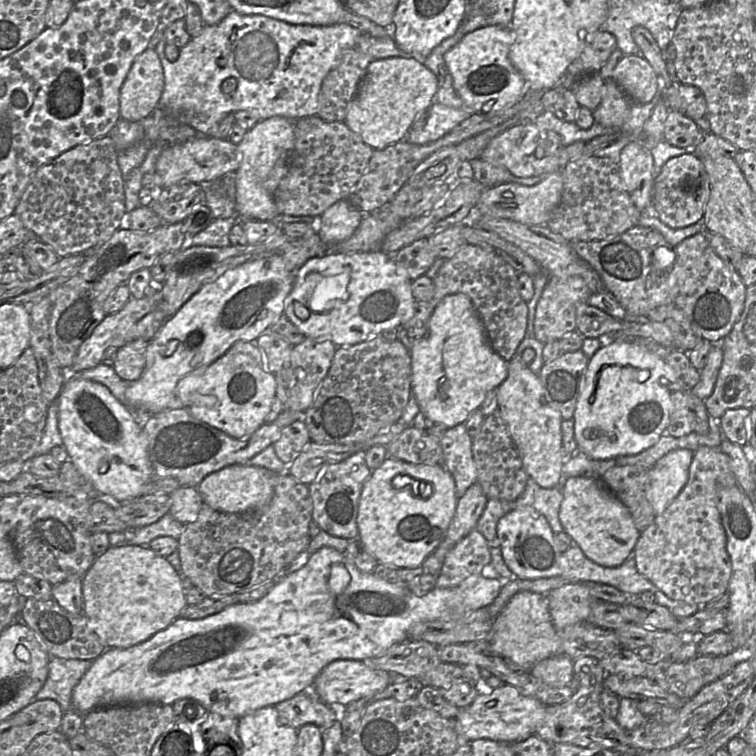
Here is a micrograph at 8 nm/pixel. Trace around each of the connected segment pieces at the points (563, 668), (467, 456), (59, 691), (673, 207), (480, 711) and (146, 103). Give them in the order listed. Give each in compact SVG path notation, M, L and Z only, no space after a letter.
M559 654L537 662L530 673L552 687L569 684L573 676L573 659L567 654Z
M464 423L450 427L444 433L440 440L445 468L452 474L455 485L456 495L459 499L464 495L466 490L477 481L477 467L472 453L473 438L469 436Z
M50 657L48 677L36 700L55 700L64 712L73 710L72 692L93 661Z
M688 152L668 160L655 176L652 213L670 228L685 228L702 223L708 197L709 177L703 162L694 153Z
M504 683L489 694L478 694L470 705L460 708L454 718L455 729L459 736L470 742L477 739L506 743L524 741L536 734L538 723L545 716L546 707L536 698L524 696L515 686Z
M148 47L134 61L121 89L120 116L138 121L151 114L165 88L164 69L156 48Z

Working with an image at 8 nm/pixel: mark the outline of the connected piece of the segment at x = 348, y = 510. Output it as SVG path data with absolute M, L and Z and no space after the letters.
M358 451L343 461L328 465L315 481L308 485L313 503L312 519L321 530L346 539L358 537L357 513L359 498L371 470L364 460L364 451Z

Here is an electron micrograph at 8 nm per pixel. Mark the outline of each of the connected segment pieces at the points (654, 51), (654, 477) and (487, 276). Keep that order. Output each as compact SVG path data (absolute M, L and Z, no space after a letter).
M635 26L632 30L634 42L638 45L643 57L651 64L663 87L663 91L672 85L672 80L666 68L662 51L651 32L643 26Z
M677 449L660 458L649 470L647 498L655 514L662 513L685 486L694 452Z
M467 243L452 257L445 259L433 278L433 297L428 301L417 301L413 316L402 327L411 340L423 337L437 304L447 295L463 293L471 299L492 348L508 362L525 337L527 328L528 306L519 294L517 281L518 272L502 257L481 246Z

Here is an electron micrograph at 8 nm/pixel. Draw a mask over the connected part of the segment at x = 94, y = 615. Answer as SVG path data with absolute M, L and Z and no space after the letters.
M110 546L105 553L95 558L91 567L82 577L82 594L83 614L87 617L90 628L103 642L103 644L106 646L106 649L129 648L150 639L156 633L165 630L175 619L179 618L181 611L187 606L185 591L182 585L182 576L178 572L176 572L176 570L165 557L155 554L155 552L152 551L148 546Z

